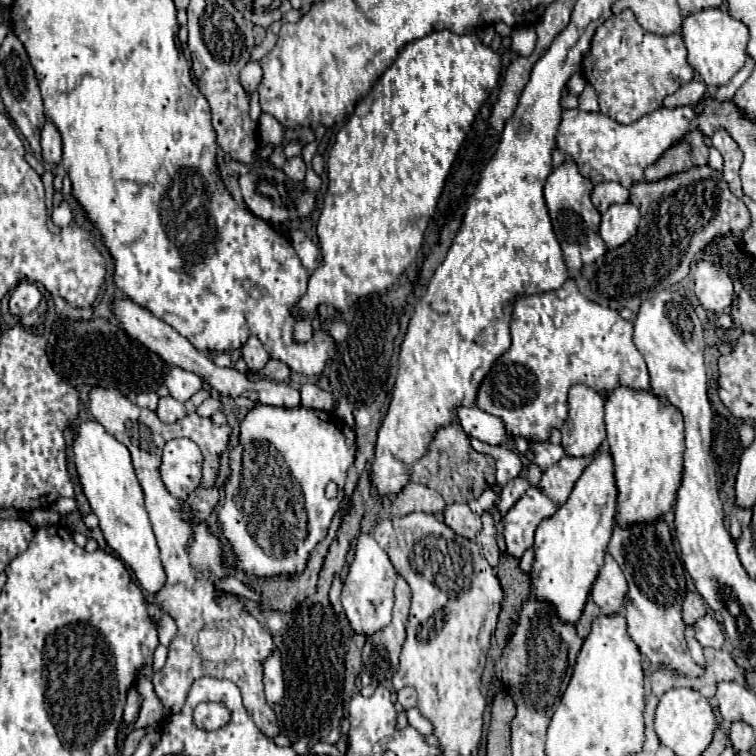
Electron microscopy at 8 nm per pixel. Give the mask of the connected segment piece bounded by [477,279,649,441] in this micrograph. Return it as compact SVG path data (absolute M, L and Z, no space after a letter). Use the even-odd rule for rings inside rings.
M571 279L571 291L567 287L559 287L557 291L547 291L547 293L541 293L541 295L531 295L531 297L519 297L515 303L513 303L513 317L511 317L511 347L495 361L495 365L491 367L491 371L485 375L479 391L477 391L477 407L483 409L485 413L491 413L495 417L499 417L503 423L505 423L505 429L507 433L511 435L519 435L519 437L525 437L525 439L533 439L533 441L547 441L549 439L549 431L553 427L561 427L565 417L567 417L567 391L573 383L585 383L589 385L591 389L599 391L599 393L611 393L617 385L629 385L633 389L649 389L649 371L647 371L647 365L645 365L645 359L641 357L639 349L635 347L633 343L633 323L621 319L621 315L609 307L601 307L589 299L585 299L577 287L575 287L575 281Z

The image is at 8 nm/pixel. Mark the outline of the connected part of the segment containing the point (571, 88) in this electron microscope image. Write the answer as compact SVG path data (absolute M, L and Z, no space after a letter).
M573 73L571 79L567 81L567 91L573 95L579 95L583 91L583 87L585 87L585 79L581 77L581 73Z

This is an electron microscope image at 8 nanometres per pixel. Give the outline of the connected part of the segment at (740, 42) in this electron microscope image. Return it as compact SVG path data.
M703 9L683 17L683 41L689 65L701 75L709 87L725 85L747 61L745 45L749 41L747 27L733 19L725 9Z

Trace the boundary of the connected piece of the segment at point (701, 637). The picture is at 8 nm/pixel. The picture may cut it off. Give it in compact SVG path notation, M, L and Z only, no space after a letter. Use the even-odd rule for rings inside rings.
M705 615L695 623L695 639L701 643L701 647L711 647L711 649L725 647L723 629L713 615Z

